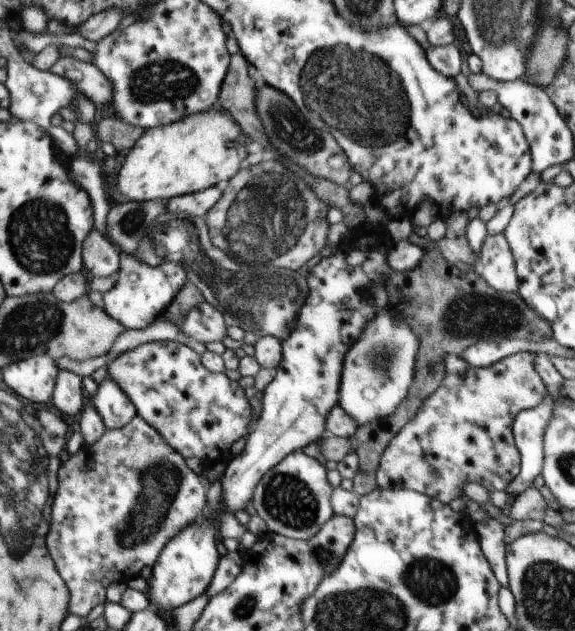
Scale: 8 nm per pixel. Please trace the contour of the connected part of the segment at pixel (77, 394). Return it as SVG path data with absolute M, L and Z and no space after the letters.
M61 370L57 378L57 386L53 396L52 404L59 410L60 414L76 416L86 407L84 405L84 386L82 376L70 370Z

